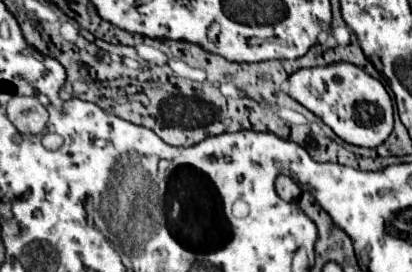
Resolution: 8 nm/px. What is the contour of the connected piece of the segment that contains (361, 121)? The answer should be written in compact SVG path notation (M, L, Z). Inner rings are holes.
M330 63L324 67L298 69L288 77L288 95L320 117L342 141L358 147L378 147L392 133L394 109L384 85L352 63Z

